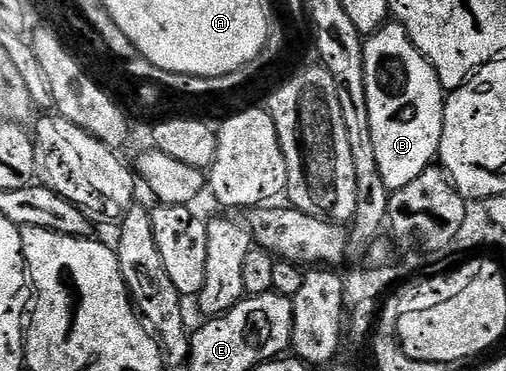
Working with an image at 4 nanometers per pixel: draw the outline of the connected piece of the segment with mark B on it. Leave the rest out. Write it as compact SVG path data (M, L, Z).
M395 21L384 24L380 30L364 39L364 72L366 73L366 101L370 109L370 133L374 133L374 154L378 157L378 173L386 181L389 192L410 185L437 162L442 141L442 121L446 92L438 81L436 70L422 57L422 53L410 41L406 29Z

